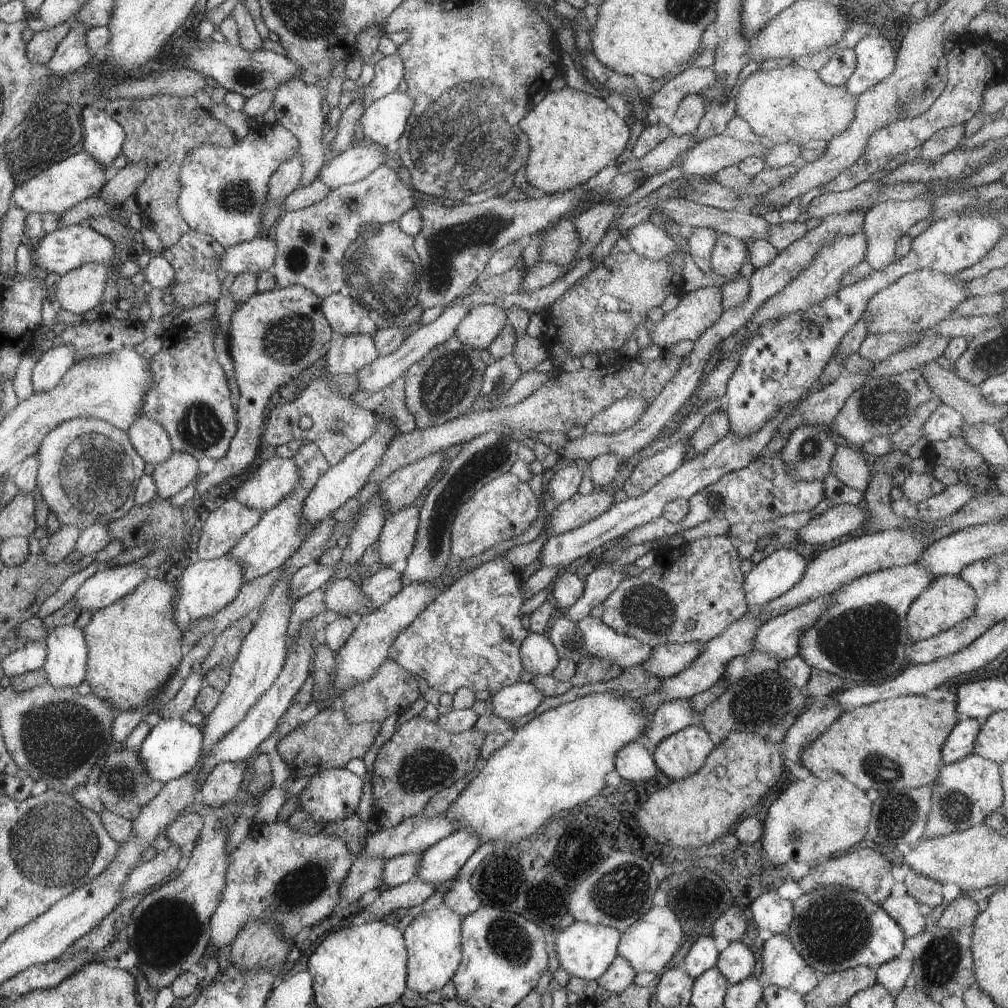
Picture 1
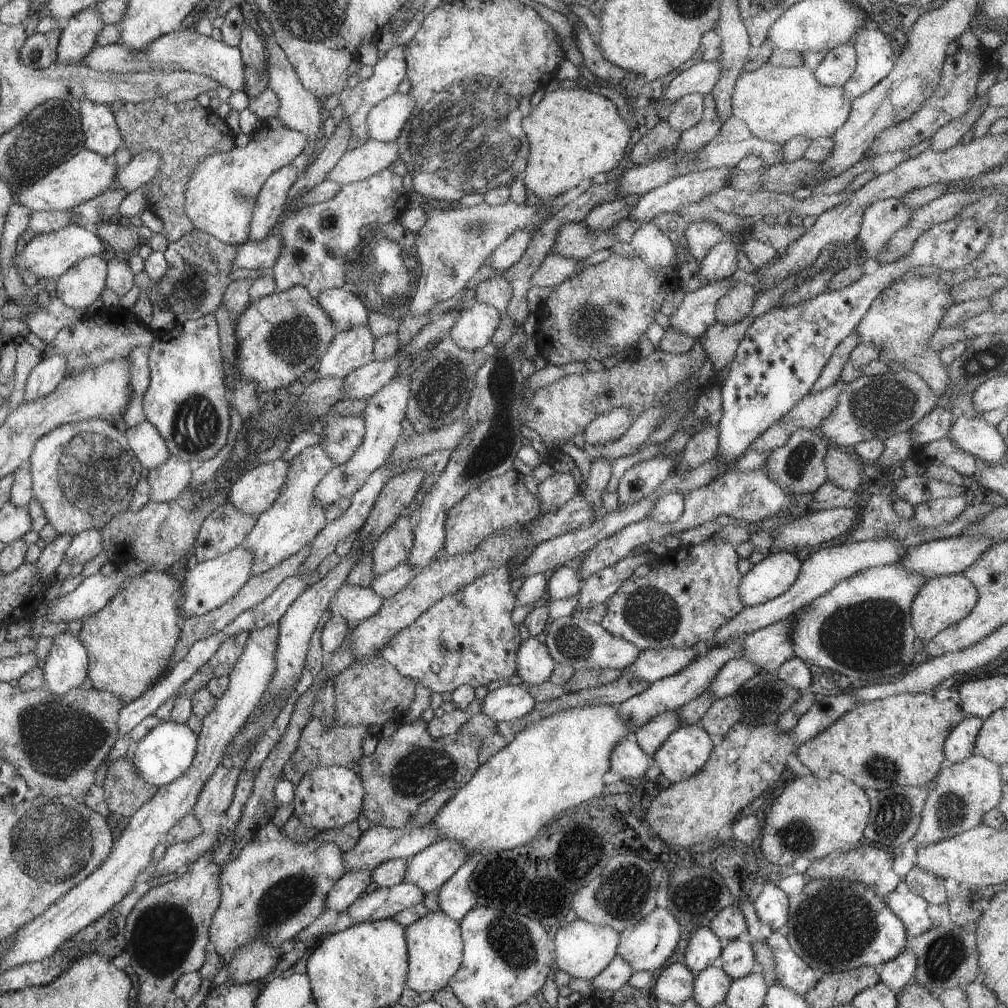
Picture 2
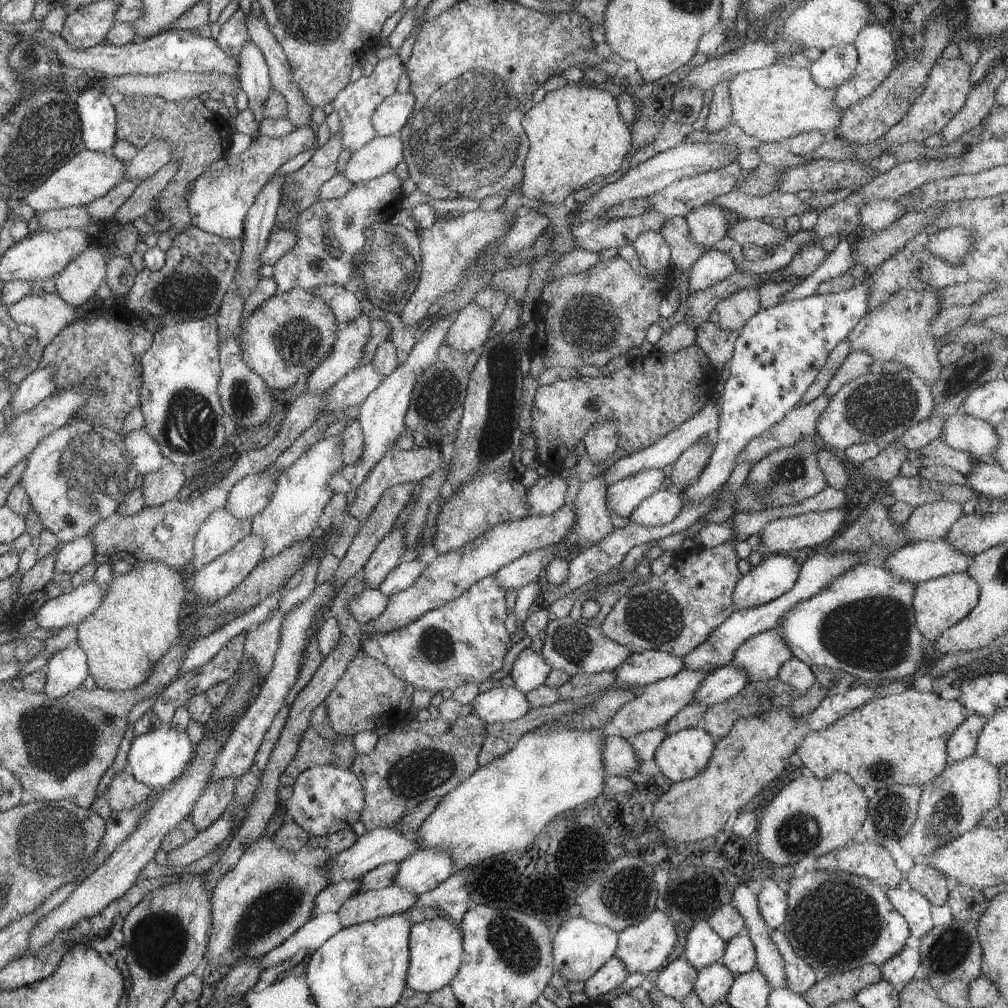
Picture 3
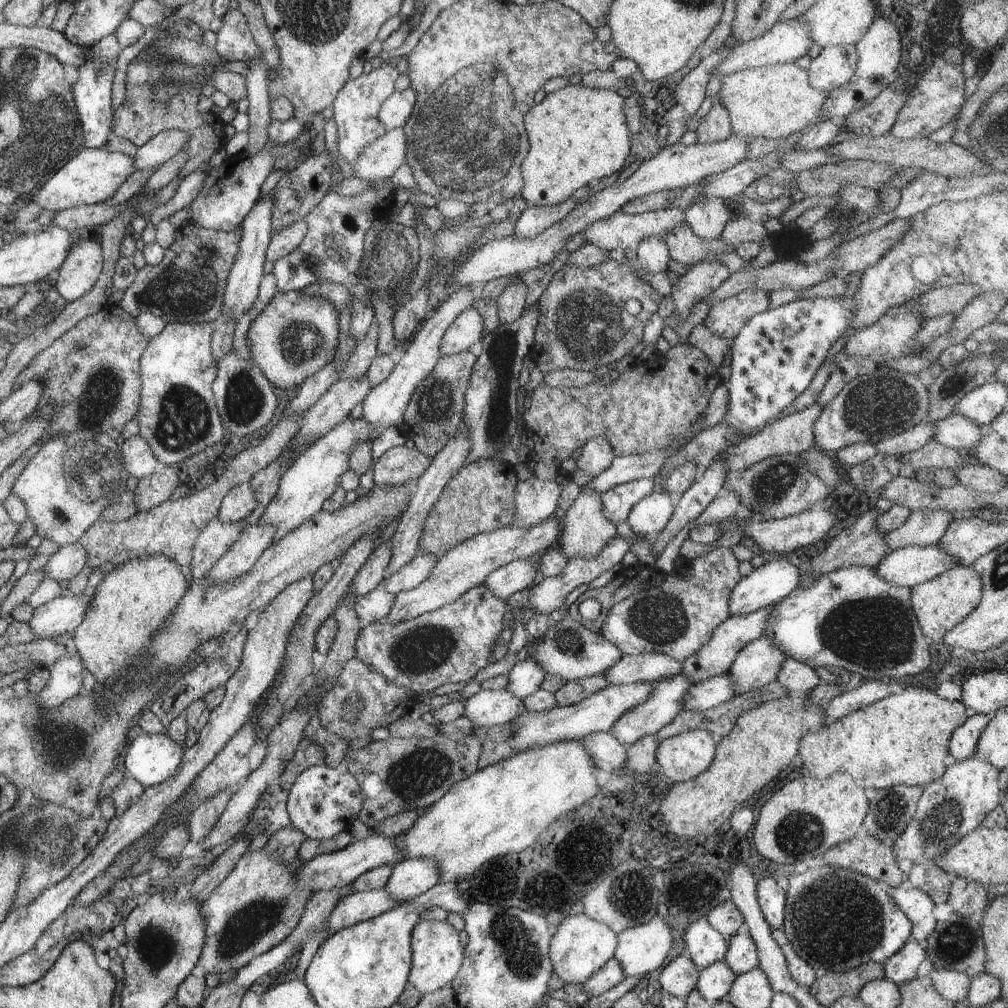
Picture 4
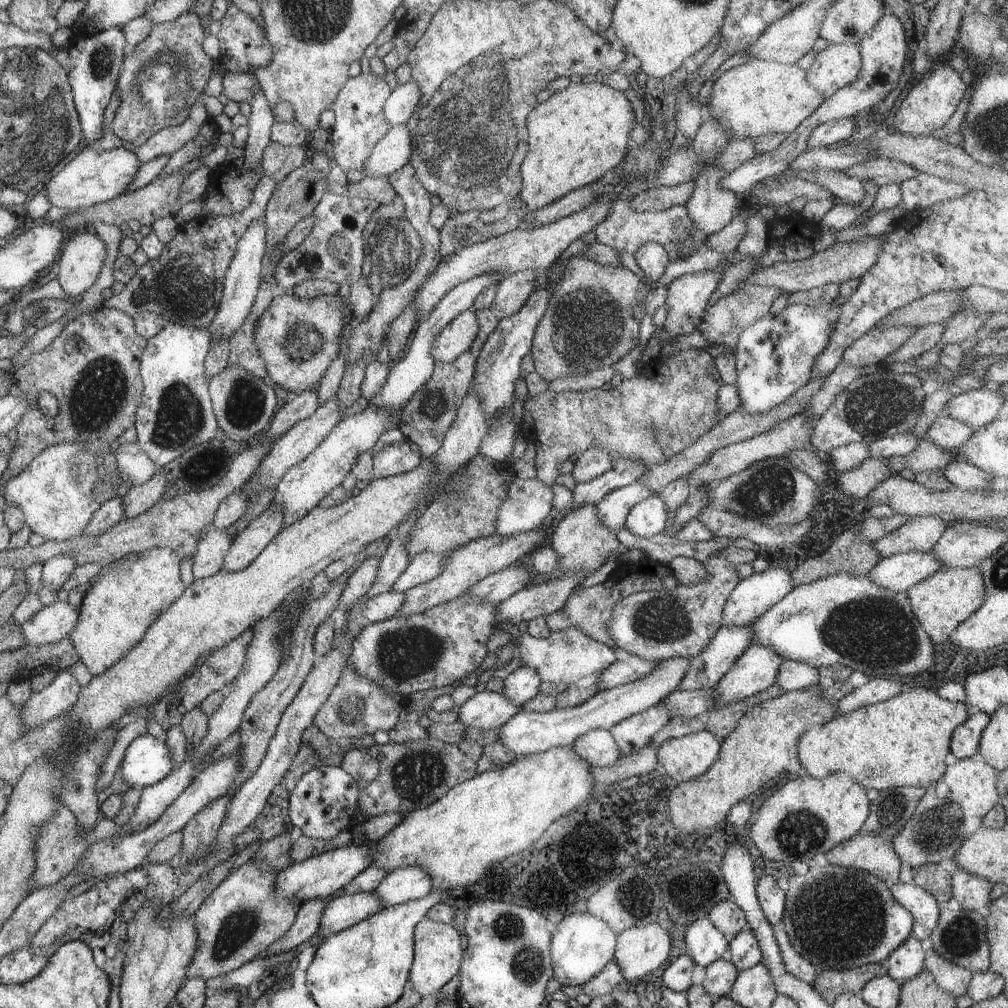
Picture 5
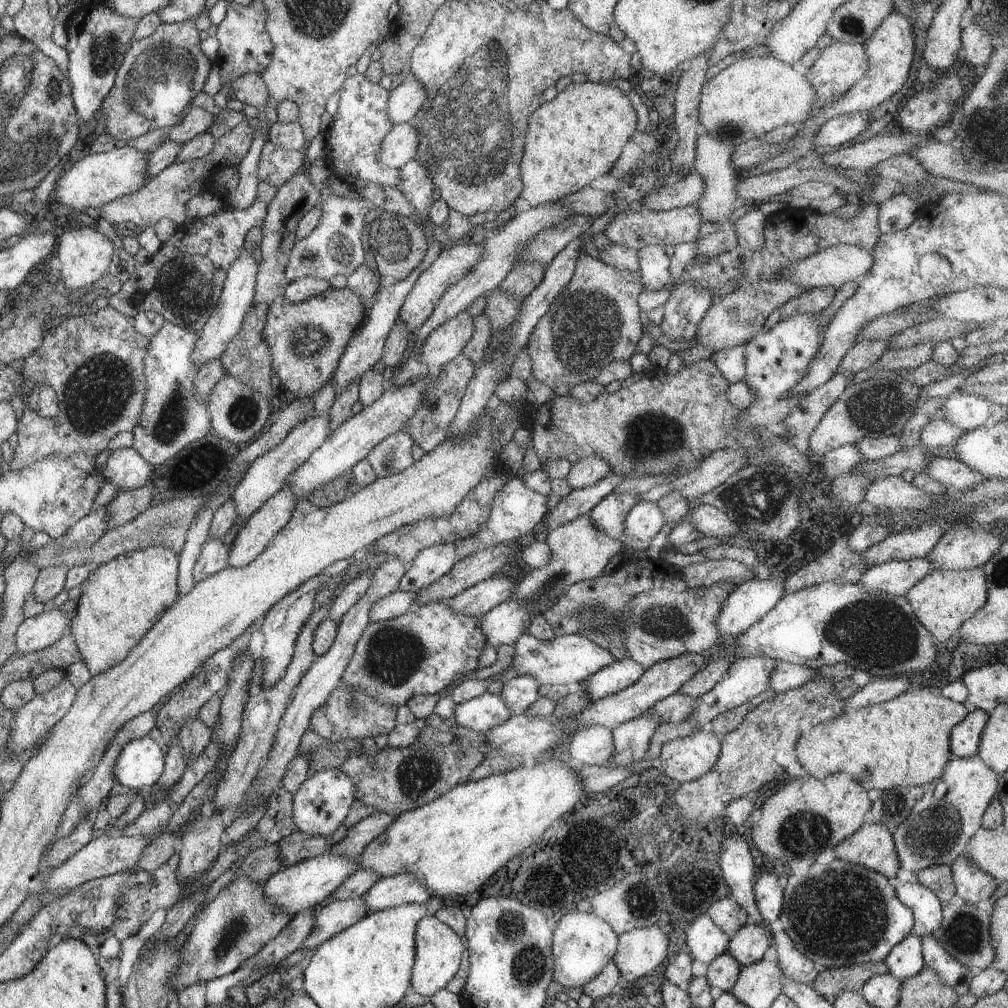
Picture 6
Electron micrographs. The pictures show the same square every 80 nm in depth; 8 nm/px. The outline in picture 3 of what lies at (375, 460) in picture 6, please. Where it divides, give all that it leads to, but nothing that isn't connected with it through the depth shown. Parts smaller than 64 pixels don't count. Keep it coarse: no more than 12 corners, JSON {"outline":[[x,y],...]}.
{"outline":[[390,447],[355,490],[349,514],[363,523],[393,486],[440,468],[440,450]]}

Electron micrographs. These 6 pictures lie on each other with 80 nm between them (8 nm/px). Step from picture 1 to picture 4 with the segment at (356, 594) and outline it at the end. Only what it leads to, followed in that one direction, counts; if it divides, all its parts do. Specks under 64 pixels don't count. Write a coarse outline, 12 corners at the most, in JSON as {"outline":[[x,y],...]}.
{"outline":[[380,586],[356,599],[363,624],[387,622],[397,595]]}

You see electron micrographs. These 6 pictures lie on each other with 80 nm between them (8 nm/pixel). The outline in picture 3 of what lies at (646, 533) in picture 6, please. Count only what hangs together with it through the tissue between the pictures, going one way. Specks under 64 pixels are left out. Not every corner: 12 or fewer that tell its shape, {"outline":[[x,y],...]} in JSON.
{"outline":[[653,492],[632,511],[645,527],[672,522],[683,507],[680,495]]}

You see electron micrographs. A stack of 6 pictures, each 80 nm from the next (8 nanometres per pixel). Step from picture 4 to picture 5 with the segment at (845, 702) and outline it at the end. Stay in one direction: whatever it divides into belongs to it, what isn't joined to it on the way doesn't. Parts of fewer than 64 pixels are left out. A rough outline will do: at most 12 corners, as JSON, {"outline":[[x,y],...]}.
{"outline":[[870,678],[838,699],[837,714],[887,701],[904,691],[899,678]]}

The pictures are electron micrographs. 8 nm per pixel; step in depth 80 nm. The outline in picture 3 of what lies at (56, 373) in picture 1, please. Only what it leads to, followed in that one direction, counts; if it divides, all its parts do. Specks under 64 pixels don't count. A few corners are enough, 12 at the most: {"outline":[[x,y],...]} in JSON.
{"outline":[[49,367],[20,382],[9,402],[14,416],[56,392]]}

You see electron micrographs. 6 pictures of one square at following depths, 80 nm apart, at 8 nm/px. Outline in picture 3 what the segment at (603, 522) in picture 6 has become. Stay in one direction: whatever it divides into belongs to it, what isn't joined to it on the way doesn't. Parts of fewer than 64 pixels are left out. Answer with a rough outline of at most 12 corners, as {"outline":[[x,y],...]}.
{"outline":[[646,469],[608,486],[609,512],[628,519],[667,470]]}

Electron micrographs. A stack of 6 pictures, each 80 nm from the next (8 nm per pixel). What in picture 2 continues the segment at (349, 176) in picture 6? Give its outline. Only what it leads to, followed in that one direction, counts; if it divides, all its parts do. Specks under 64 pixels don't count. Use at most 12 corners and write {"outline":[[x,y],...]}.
{"outline":[[393,46],[374,75],[339,94],[351,138],[370,140],[367,116],[398,92],[404,49]]}

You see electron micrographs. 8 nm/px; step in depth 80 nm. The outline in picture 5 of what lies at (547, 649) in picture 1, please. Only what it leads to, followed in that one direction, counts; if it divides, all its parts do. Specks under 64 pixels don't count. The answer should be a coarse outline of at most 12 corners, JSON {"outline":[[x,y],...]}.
{"outline":[[522,666],[504,680],[501,694],[523,707],[539,693],[533,668]]}

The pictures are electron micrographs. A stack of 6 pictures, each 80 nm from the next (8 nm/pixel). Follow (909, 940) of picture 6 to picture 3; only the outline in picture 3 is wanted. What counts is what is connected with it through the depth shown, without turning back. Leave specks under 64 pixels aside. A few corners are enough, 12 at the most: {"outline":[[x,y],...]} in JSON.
{"outline":[[905,946],[879,967],[883,980],[900,991],[914,978],[918,950]]}

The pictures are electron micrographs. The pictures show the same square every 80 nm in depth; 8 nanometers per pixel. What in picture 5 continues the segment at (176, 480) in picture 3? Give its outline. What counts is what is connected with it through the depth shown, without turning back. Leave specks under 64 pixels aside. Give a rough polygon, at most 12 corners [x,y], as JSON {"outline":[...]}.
{"outline":[[164,475],[131,487],[122,498],[124,519],[154,507],[166,493]]}

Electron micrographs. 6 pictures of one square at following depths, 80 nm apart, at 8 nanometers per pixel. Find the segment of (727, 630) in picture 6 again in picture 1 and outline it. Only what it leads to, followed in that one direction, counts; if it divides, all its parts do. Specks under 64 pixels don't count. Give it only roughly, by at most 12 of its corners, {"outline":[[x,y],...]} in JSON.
{"outline":[[795,550],[764,557],[745,577],[747,606],[778,598],[802,580]]}

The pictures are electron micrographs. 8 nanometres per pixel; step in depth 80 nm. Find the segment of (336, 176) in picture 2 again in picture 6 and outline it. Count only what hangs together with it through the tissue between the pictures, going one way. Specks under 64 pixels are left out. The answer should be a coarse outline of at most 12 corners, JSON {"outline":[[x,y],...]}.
{"outline":[[412,122],[394,125],[384,137],[380,165],[401,169],[417,158]]}

